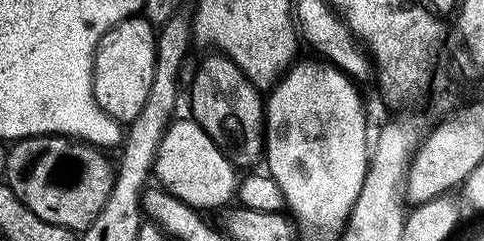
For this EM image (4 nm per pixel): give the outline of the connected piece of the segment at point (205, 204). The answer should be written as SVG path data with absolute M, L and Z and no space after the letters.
M174 118L172 125L163 133L152 174L156 182L179 197L179 201L196 207L202 213L216 212L234 202L239 182L238 168L222 151L221 146L197 124L196 119L181 118Z

